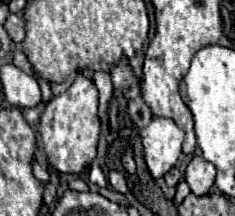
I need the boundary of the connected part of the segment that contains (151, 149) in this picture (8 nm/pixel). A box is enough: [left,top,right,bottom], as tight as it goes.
[139,118,185,176]

